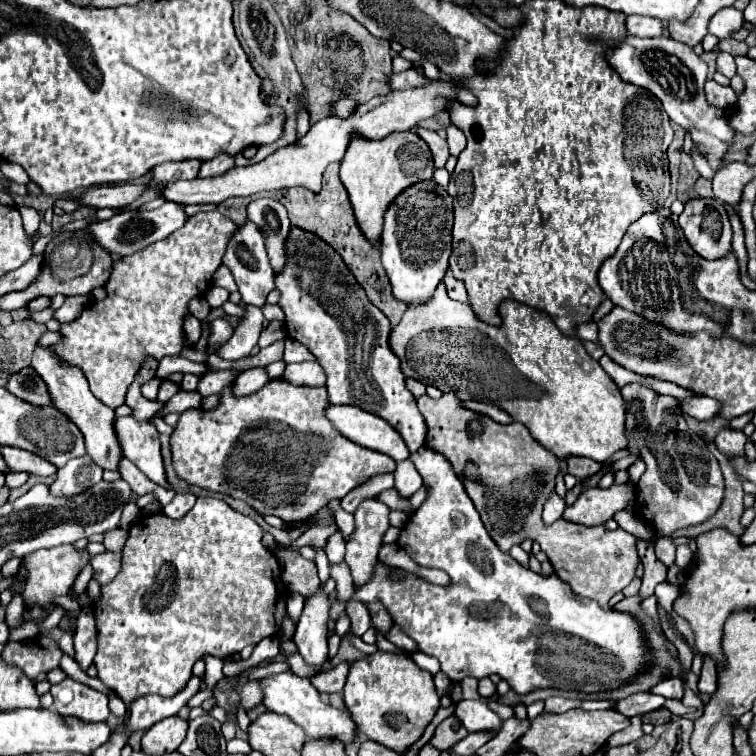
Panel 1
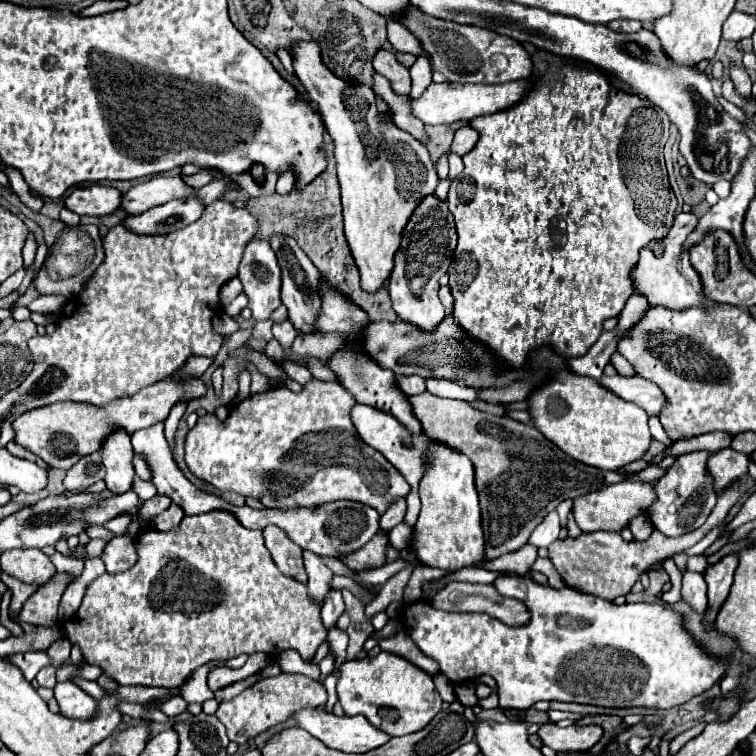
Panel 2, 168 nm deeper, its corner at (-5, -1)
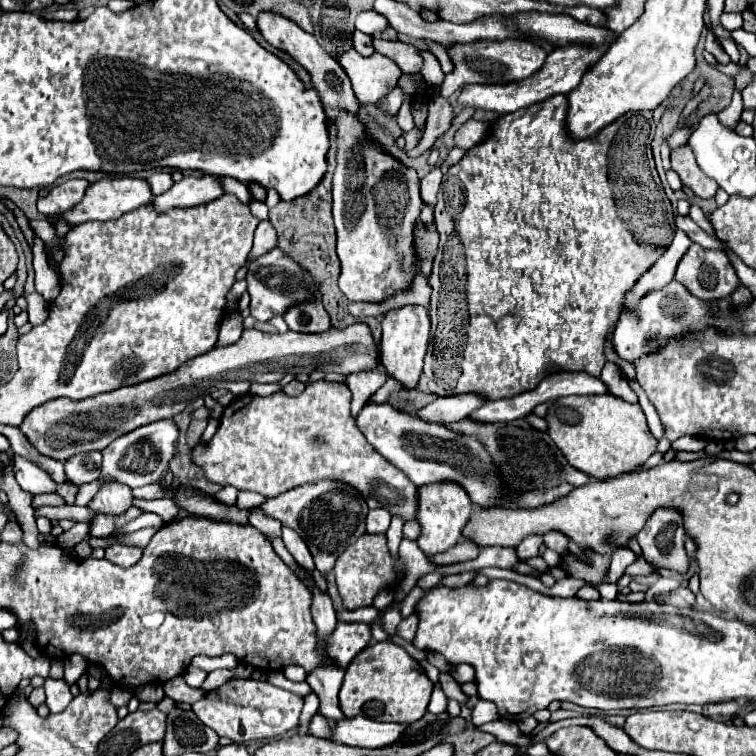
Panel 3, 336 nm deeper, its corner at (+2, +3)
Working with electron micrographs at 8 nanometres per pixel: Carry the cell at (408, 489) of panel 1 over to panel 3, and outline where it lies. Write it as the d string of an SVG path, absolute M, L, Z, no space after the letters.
M374 509L366 517L366 531L368 533L386 533L390 525L390 513L386 509Z

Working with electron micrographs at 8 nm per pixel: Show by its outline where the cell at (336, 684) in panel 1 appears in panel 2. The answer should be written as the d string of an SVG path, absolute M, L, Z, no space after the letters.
M281 673L275 677L267 677L247 687L243 693L233 697L231 701L221 701L215 717L227 727L227 737L239 745L255 739L259 733L271 729L273 725L285 723L297 711L305 707L323 707L327 701L325 687L305 675L289 675Z

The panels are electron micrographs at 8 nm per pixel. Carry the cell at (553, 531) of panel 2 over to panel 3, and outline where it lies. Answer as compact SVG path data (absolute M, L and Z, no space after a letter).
M534 535L526 537L526 541L522 541L522 543L516 547L520 561L530 559L530 557L536 557L536 555L538 555L538 549L540 549L540 545L542 545L542 541L544 541L544 537L534 537Z

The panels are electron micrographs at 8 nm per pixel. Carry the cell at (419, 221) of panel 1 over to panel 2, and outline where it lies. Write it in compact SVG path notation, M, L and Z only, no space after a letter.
M435 195L425 197L425 201L421 201L421 205L415 209L413 217L405 227L401 249L397 251L395 257L395 269L387 285L393 309L401 321L417 327L419 331L431 333L445 319L445 309L437 297L439 291L437 281L441 275L447 273L455 245L457 231L453 215L447 209L447 201L441 201Z

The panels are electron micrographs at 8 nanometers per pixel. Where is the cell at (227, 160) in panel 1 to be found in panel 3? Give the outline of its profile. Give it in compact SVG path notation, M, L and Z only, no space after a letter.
M154 171L150 177L146 177L150 181L150 187L152 187L152 193L154 195L160 195L160 193L166 193L174 181L172 181L172 175L166 173L166 171Z

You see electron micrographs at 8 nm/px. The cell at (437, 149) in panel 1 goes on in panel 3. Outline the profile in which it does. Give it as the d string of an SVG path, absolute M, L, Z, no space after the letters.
M352 49L344 53L338 63L346 69L360 103L378 105L380 99L396 87L402 75L398 65L380 53L374 53L372 57L362 57Z

